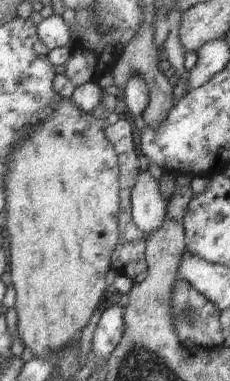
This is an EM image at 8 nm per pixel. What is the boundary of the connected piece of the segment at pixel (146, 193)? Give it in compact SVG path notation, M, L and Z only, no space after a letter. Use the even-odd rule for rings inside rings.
M146 169L138 173L131 191L132 219L146 237L160 229L167 217L167 205L160 195L158 183Z

